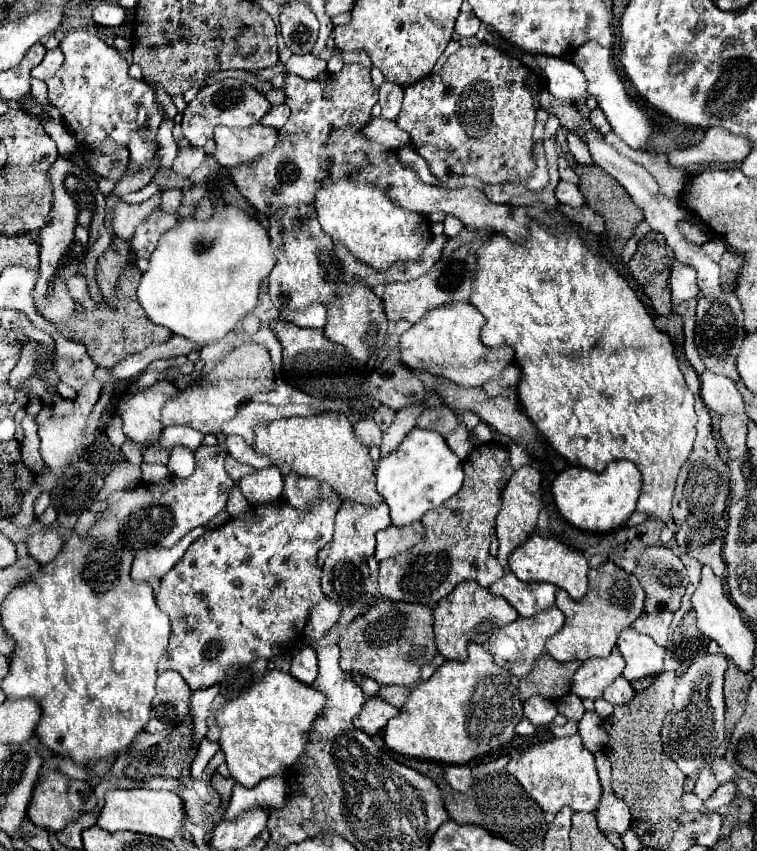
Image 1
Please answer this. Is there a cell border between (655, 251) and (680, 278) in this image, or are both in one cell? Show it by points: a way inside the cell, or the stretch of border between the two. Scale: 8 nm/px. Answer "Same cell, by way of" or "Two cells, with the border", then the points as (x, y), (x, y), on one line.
Two cells, with the border (674, 310), (673, 304), (671, 303), (669, 279), (673, 263), (676, 261)

